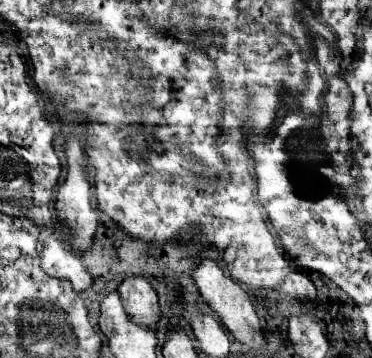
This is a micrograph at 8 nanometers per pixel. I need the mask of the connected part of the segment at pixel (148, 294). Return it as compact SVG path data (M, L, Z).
M136 276L126 278L120 284L118 294L120 294L124 310L132 322L136 322L140 326L148 326L150 330L156 330L156 324L162 318L160 306L158 306L158 296L144 278L136 278Z

